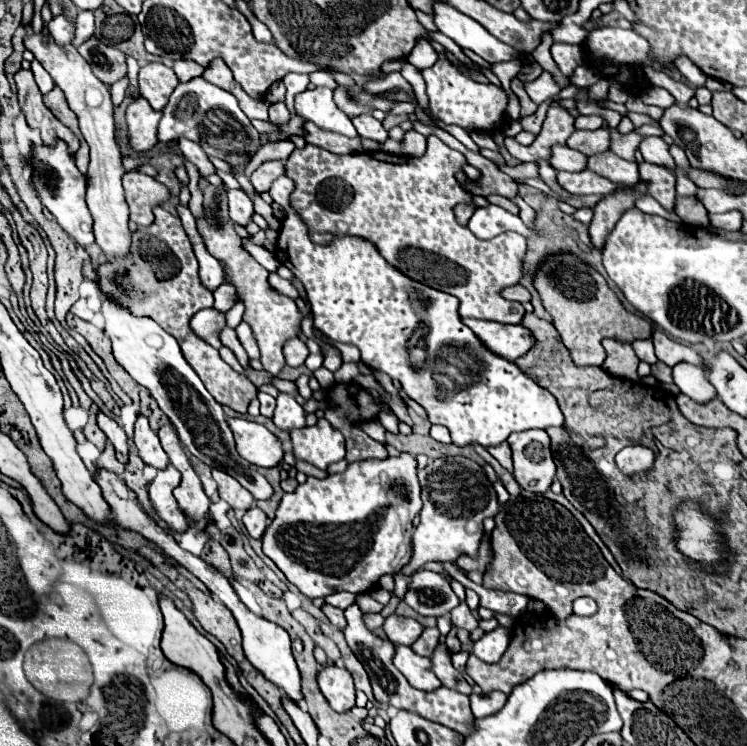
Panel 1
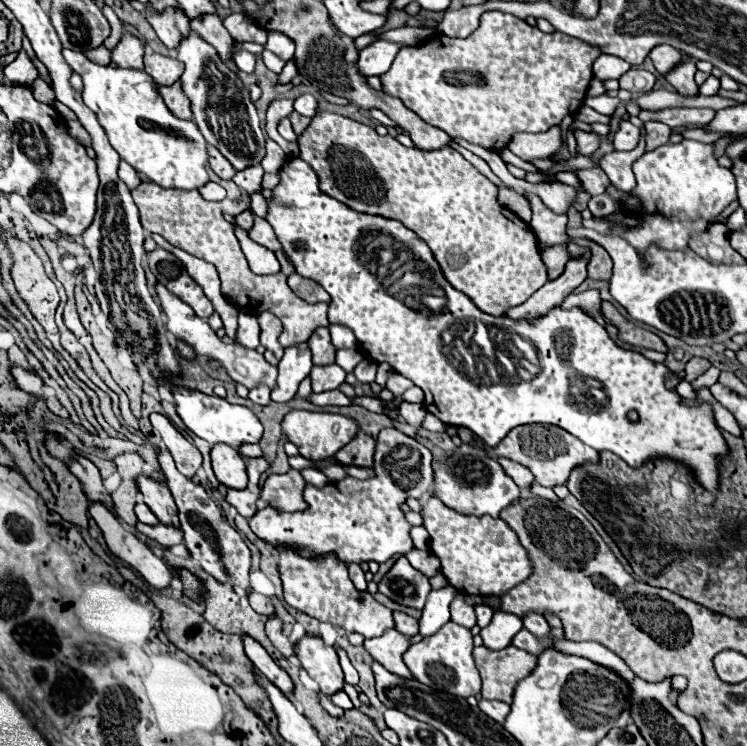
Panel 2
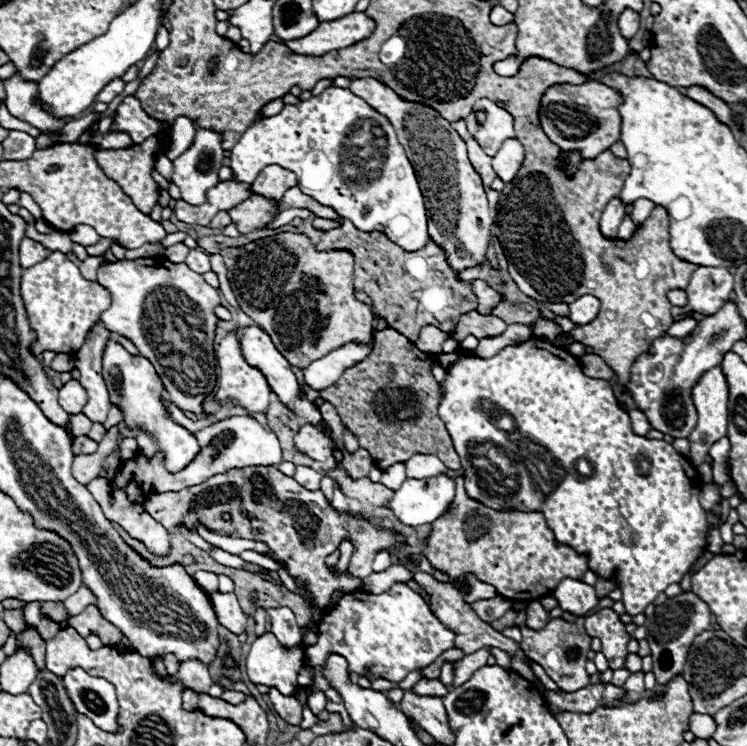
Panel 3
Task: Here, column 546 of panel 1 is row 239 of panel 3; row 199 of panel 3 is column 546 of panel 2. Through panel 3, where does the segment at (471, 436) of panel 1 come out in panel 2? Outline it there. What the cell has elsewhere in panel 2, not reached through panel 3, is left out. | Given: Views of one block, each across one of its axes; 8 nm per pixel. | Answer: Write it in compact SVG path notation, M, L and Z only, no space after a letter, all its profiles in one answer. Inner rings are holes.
M299 157L288 158L278 176L280 182L272 190L266 220L274 228L282 250L294 264L296 272L318 282L332 296L332 302L328 306L328 320L332 324L348 326L356 334L360 348L374 362L388 362L394 372L410 378L416 386L420 386L426 394L426 410L440 418L444 424L470 428L488 446L496 446L512 428L520 424L554 424L600 452L614 452L630 468L640 468L648 460L666 456L690 468L690 472L694 472L694 480L706 492L718 490L720 458L730 452L728 442L716 424L712 404L698 402L694 406L688 406L684 404L684 398L676 392L676 388L666 388L666 378L676 376L676 372L672 372L666 364L652 362L640 352L620 348L608 336L606 328L578 306L570 310L554 306L546 316L538 316L538 320L490 316L482 312L466 294L452 288L426 242L412 230L408 230L402 222L356 212L346 204L330 198L320 190L318 176L310 168L310 164L302 162ZM366 230L391 235L404 244L404 252L414 254L396 254L390 266L374 264L374 270L364 268L366 262L358 256L356 242L362 234L366 234ZM630 410L638 412L638 422L632 422L628 418Z

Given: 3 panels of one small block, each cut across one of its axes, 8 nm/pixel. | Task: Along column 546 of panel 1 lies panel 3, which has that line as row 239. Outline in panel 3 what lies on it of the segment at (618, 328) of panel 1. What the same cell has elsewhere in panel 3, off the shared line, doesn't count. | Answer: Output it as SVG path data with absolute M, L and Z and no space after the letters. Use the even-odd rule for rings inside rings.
M280 232L276 236L260 238L238 248L224 248L220 250L220 254L228 268L228 280L240 308L270 334L274 346L286 360L290 360L292 366L306 368L314 360L324 358L328 352L352 340L368 342L368 336L372 332L372 310L368 304L360 304L354 298L352 252L348 250L318 252L308 236Z

